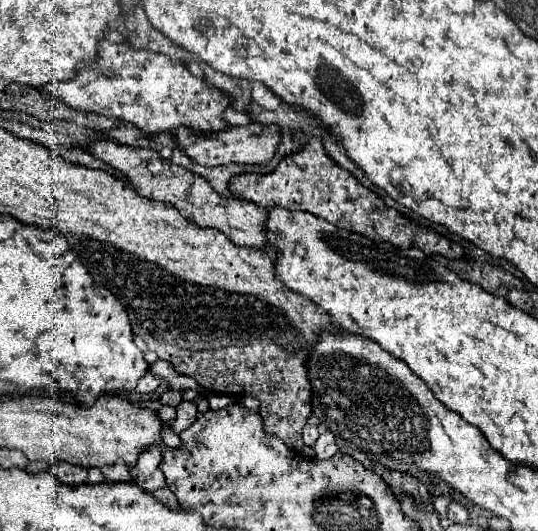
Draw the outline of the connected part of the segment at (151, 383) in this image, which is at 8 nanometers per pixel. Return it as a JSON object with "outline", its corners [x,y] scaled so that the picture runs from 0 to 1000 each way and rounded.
{"outline":[[[273,699],[270,706],[266,706],[266,714],[258,714],[258,721],[255,721],[255,740],[284,740],[292,729],[296,729],[296,721],[299,721],[299,710],[292,710],[288,702],[281,702],[281,699]]]}

